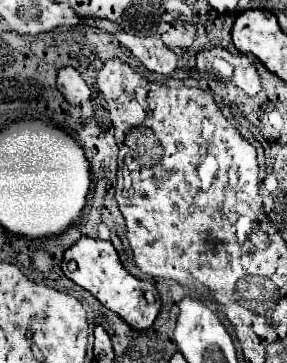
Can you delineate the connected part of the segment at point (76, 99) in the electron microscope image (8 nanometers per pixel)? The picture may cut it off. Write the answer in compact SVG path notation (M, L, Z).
M71 66L59 70L57 88L65 96L65 100L73 106L79 106L91 98L91 88L85 84L83 76Z

